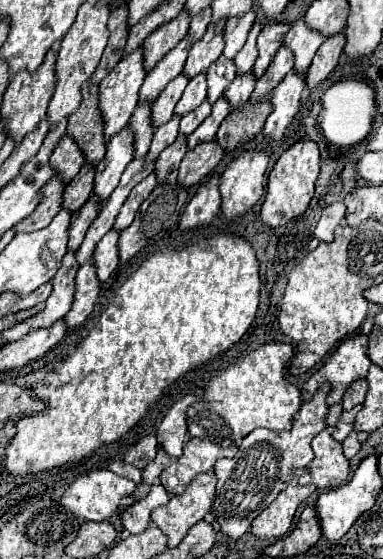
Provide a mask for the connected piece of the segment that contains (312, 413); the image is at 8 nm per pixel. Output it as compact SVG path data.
M322 383L316 395L310 401L302 403L298 415L294 415L294 423L290 431L258 429L244 437L234 459L216 461L214 475L218 483L216 483L212 515L226 537L238 541L250 529L250 523L256 519L256 515L260 515L286 489L294 471L300 467L308 467L308 463L314 459L310 443L314 435L318 435L326 427L328 391L330 387Z

